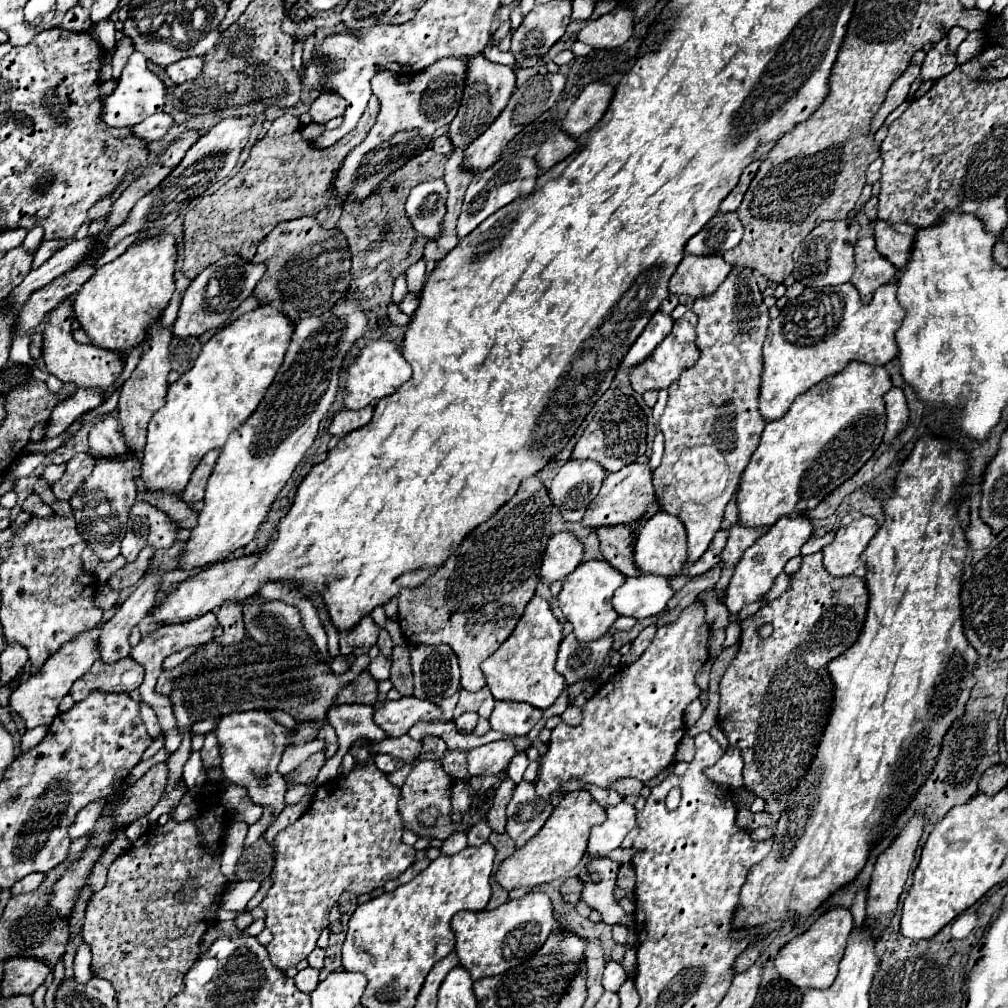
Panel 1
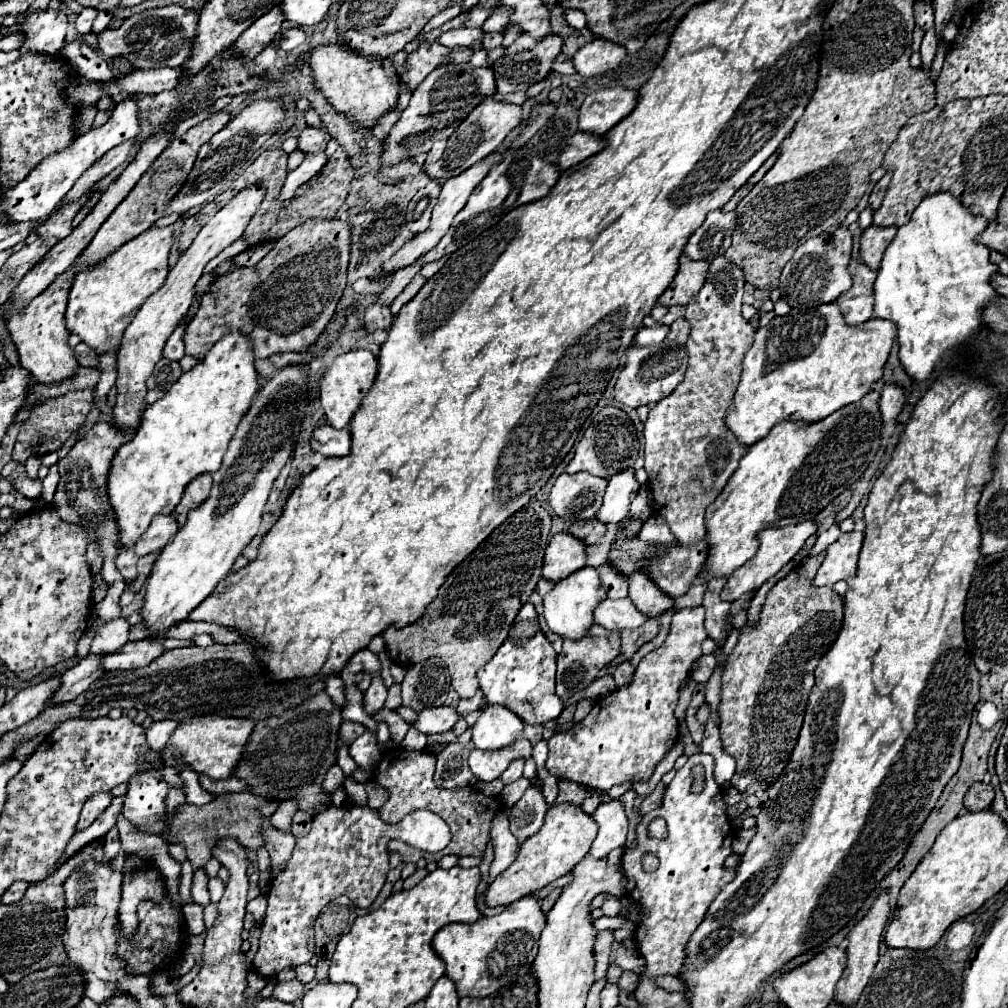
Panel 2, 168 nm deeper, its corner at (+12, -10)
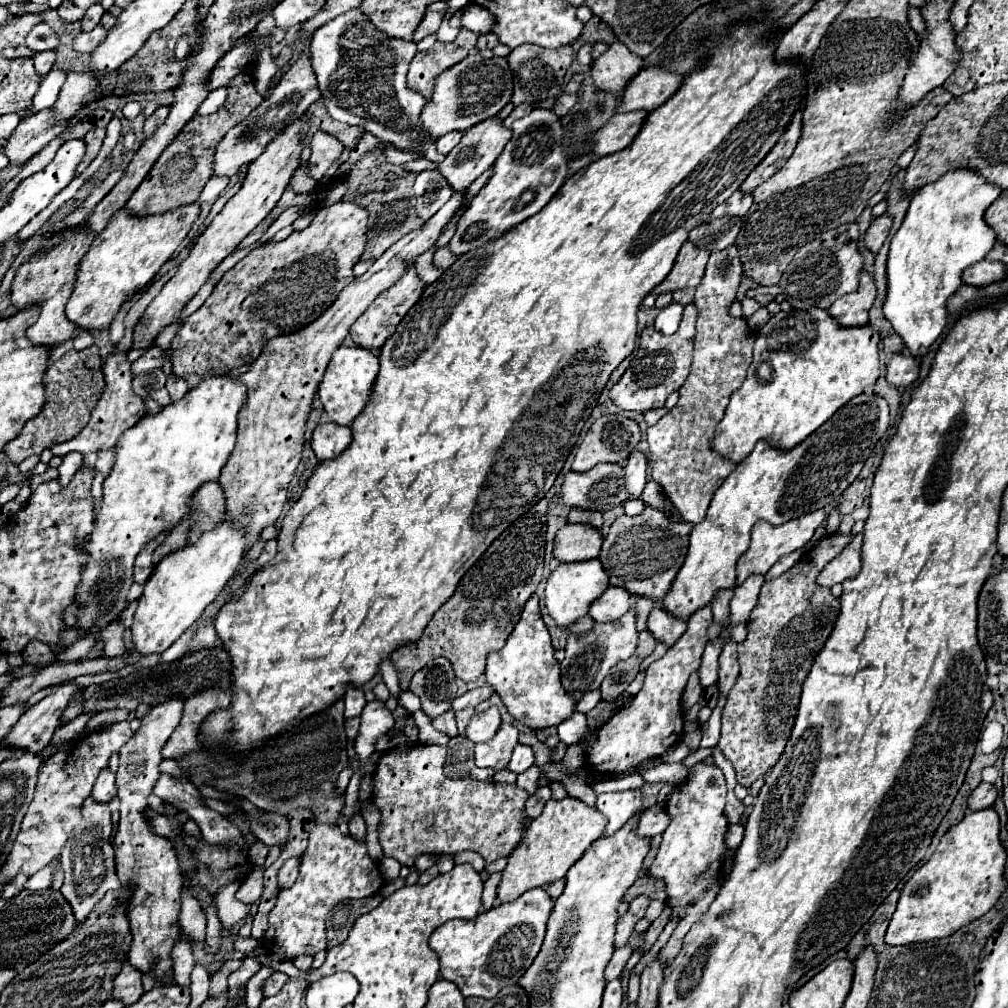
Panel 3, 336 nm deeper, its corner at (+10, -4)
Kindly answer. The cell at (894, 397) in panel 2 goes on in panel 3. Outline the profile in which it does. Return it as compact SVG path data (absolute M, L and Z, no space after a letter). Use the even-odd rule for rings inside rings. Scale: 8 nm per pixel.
M908 352L894 354L886 368L886 382L892 384L894 388L908 388L910 384L916 382L918 368L920 368L920 362Z

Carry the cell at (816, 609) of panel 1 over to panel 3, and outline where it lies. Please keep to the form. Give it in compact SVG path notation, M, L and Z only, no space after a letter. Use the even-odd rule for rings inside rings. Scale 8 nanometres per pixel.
M830 534L820 540L796 566L762 584L758 604L750 612L748 636L738 644L740 674L722 712L722 734L718 742L718 748L736 770L738 784L746 788L774 768L790 738L802 684L816 654L834 630L840 612L840 600L830 592L830 588L818 586L816 576L826 562L842 552L850 538L850 534Z

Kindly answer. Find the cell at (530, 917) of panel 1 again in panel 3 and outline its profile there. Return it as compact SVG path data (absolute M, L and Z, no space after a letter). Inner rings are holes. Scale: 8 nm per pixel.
M532 888L532 890L524 892L520 898L516 898L514 902L498 904L474 920L450 920L450 922L442 924L430 936L430 948L440 958L440 976L454 982L464 996L494 998L504 986L516 984L520 980L520 976L528 970L528 966L534 962L534 958L542 946L542 940L544 940L544 932L546 932L546 924L548 924L552 906L554 906L554 902L542 888Z

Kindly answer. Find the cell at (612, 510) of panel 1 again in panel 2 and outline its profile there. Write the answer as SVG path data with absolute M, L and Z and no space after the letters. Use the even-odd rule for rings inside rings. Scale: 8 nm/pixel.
M626 468L624 472L618 472L616 476L610 478L606 494L604 494L604 504L600 508L600 512L596 514L596 518L602 524L608 522L622 522L622 518L628 512L628 506L632 504L632 500L638 494L638 480L634 476L634 468Z

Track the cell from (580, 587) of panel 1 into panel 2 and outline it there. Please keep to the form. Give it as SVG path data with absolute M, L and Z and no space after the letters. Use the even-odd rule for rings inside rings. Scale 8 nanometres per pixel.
M584 566L576 570L574 574L570 574L568 578L558 580L556 586L544 596L544 620L554 634L570 638L570 640L578 640L580 636L588 634L590 626L594 624L592 612L602 600L606 600L606 590L600 582L598 570Z

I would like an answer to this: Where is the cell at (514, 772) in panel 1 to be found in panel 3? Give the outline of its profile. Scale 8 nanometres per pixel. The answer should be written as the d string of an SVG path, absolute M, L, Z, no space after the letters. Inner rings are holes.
M518 744L518 746L514 748L514 752L512 752L508 770L510 770L510 772L516 772L516 774L522 774L522 772L526 772L532 764L534 764L534 752L532 752L532 748L526 746L526 744Z

